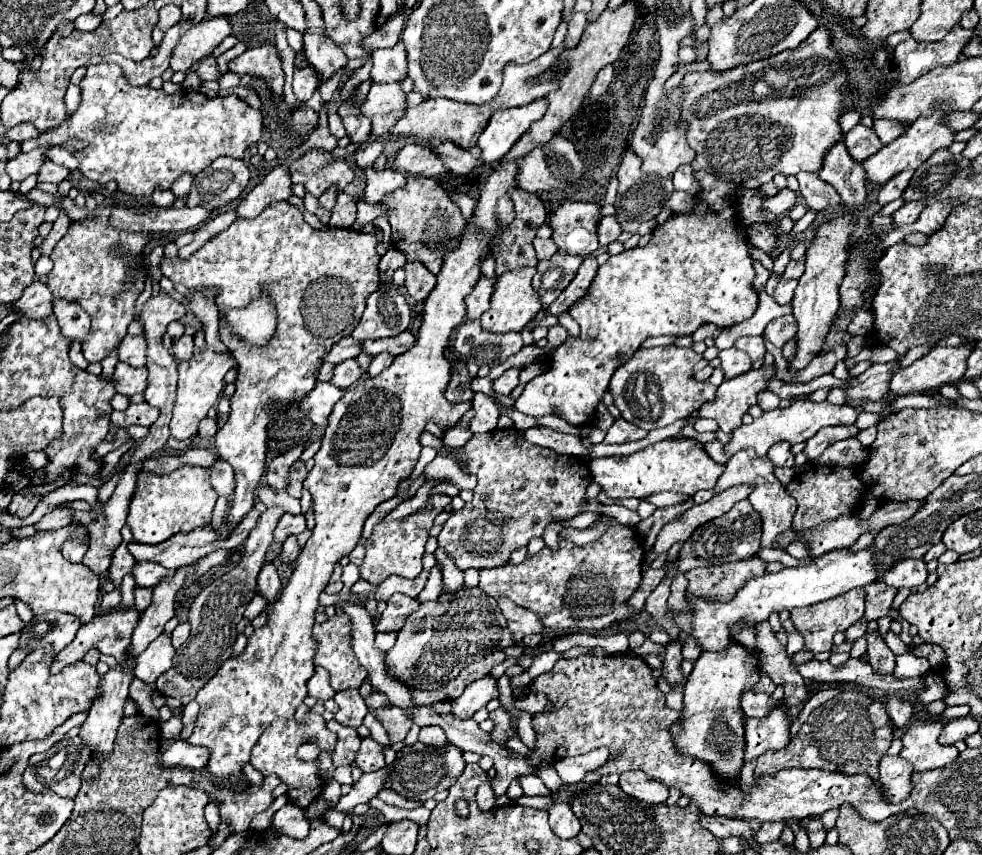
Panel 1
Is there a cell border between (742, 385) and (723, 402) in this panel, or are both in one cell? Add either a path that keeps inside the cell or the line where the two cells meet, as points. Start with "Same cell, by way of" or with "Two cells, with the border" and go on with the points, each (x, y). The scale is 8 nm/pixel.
Same cell, by way of (729, 392)

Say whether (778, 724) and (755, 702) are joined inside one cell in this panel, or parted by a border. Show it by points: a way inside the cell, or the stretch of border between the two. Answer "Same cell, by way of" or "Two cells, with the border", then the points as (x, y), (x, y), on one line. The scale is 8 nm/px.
Two cells, with the border (747, 718), (763, 719), (765, 716), (771, 714), (773, 710), (775, 710), (777, 704)

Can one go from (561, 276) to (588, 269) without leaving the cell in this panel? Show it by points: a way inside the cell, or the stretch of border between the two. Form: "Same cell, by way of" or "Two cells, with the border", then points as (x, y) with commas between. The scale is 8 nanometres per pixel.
Two cells, with the border (547, 310), (556, 300), (556, 297), (574, 279), (584, 258)

